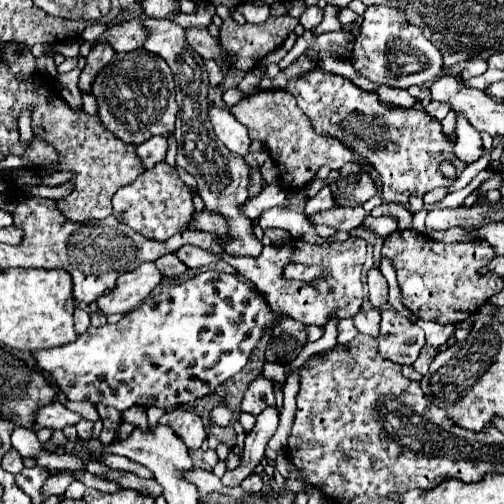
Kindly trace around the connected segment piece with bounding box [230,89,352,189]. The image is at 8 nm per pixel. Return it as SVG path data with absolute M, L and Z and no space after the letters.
M256 91L230 107L230 113L240 123L244 123L250 139L258 139L268 145L268 149L274 149L274 161L286 161L280 169L290 173L292 189L300 189L310 183L322 165L340 169L348 161L352 161L352 149L348 149L340 139L318 135L312 129L310 119L300 113L296 99L292 99L292 95L288 95L286 91Z

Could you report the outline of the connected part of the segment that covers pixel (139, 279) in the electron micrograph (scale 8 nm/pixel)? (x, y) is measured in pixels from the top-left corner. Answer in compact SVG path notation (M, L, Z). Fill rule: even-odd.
M142 263L138 269L124 273L114 291L108 295L102 295L98 299L98 307L104 315L110 313L128 313L136 309L148 295L150 291L162 281L162 273L154 263Z

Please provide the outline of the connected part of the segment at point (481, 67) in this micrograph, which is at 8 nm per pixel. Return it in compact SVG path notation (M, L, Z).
M470 59L470 61L466 61L460 77L470 79L470 77L476 77L476 75L482 75L486 69L488 69L488 63L484 59Z

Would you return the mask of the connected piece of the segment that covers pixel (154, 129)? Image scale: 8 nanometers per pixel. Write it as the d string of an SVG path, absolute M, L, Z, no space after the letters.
M144 49L114 55L108 69L100 71L92 93L98 101L100 121L120 141L140 145L154 135L168 137L174 131L178 105L174 99L174 75L164 59Z

